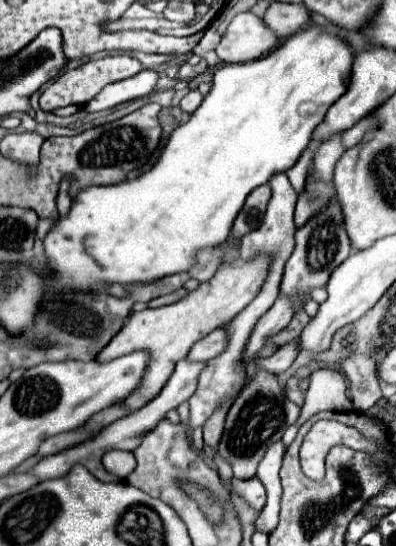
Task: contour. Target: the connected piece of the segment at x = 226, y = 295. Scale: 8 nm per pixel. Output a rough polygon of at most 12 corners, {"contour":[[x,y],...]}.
{"contour":[[268,256],[220,262],[182,300],[132,312],[98,360],[150,350],[142,408],[178,360],[260,292]]}

